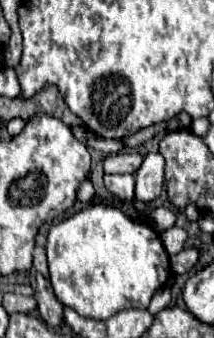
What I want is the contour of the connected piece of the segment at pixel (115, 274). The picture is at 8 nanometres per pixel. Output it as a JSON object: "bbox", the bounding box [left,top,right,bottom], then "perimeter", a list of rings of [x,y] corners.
{"bbox":[47,204,171,320],"perimeter":[[[101,204],[87,206],[71,218],[65,218],[55,224],[47,236],[47,258],[51,286],[61,304],[77,310],[81,316],[89,316],[95,320],[107,320],[109,316],[127,308],[147,308],[151,296],[165,286],[171,274],[169,256],[163,248],[161,236],[151,226],[133,222],[119,208]]]}

